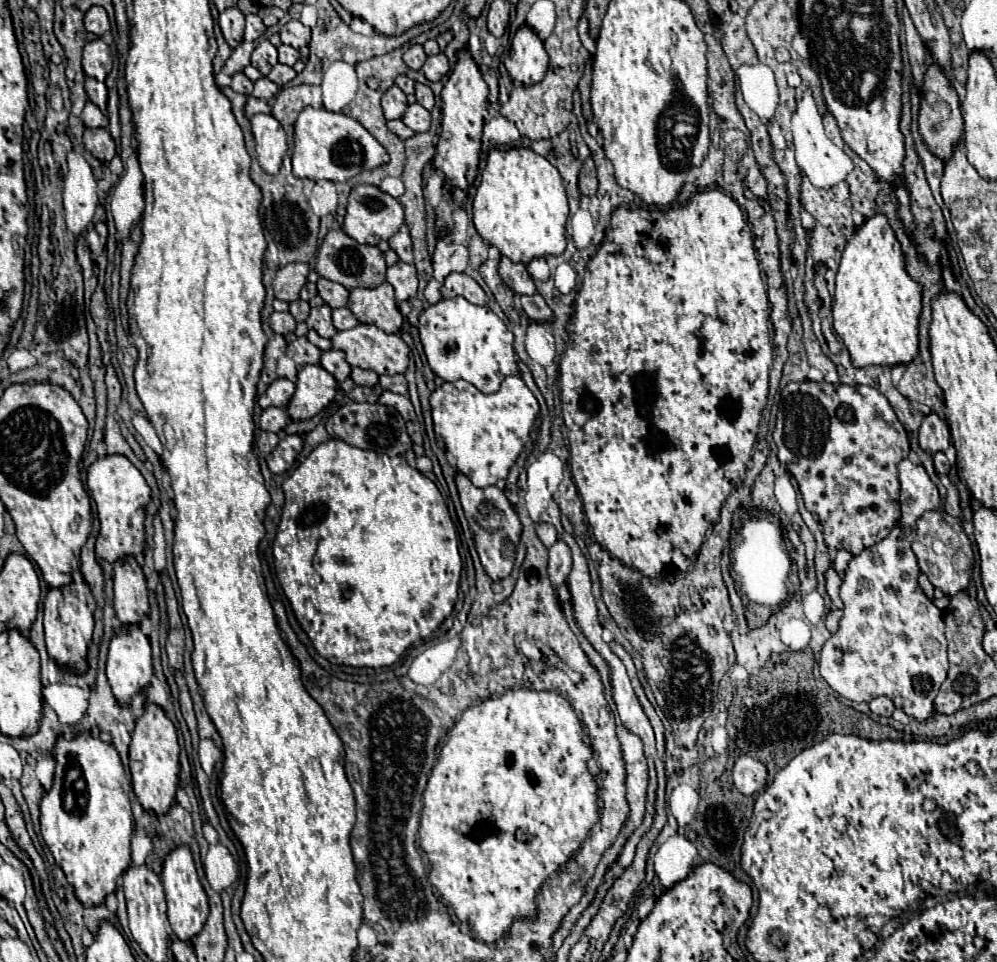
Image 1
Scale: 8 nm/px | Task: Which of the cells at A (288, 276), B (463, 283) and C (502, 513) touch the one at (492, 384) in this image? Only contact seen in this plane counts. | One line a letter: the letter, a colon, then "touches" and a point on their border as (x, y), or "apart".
A: apart
B: touches (466, 299)
C: apart

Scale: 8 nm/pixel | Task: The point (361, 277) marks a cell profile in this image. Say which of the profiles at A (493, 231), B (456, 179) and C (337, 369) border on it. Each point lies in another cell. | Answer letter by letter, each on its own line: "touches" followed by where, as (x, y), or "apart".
A: apart
B: apart
C: apart

